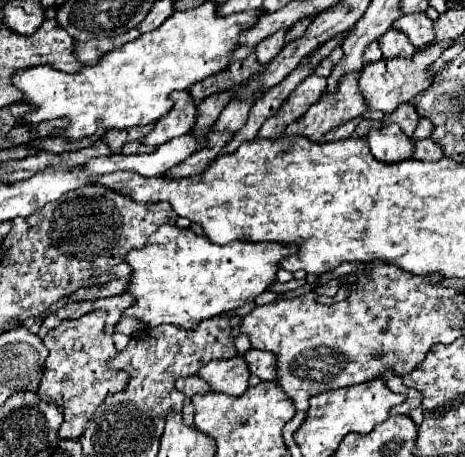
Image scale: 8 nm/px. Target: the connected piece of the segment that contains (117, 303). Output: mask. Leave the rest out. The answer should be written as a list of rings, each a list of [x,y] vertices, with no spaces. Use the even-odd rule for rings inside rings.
[[[116,295],[116,297],[106,297],[106,299],[98,299],[94,301],[94,309],[106,309],[108,319],[104,325],[104,333],[112,335],[114,333],[114,325],[120,321],[122,311],[130,305],[130,299],[126,299],[126,295]]]

